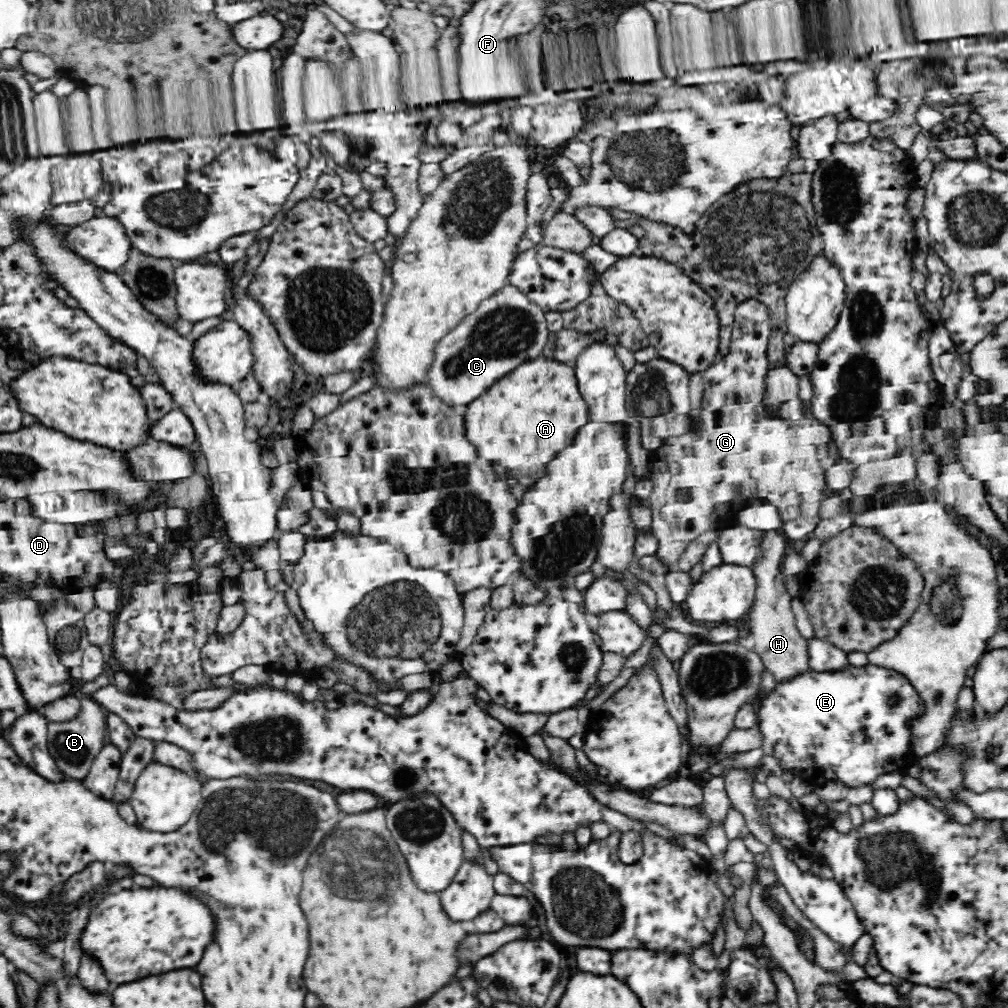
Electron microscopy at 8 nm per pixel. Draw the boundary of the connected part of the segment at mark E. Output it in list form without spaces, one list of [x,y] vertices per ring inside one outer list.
[[[868,663],[866,666],[848,665],[837,671],[796,673],[777,681],[771,691],[763,692],[756,704],[757,724],[762,734],[762,752],[778,760],[783,772],[806,778],[808,782],[844,782],[847,788],[868,786],[884,774],[900,772],[916,761],[913,754],[913,728],[926,715],[926,703],[920,691],[904,673],[896,669]]]

